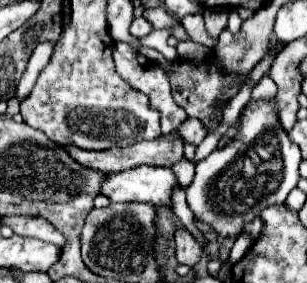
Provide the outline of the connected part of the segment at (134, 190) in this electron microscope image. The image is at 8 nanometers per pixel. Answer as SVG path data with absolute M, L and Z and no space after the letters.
M140 166L132 170L124 170L118 174L108 174L106 182L102 184L102 194L110 198L110 202L148 202L154 206L168 206L172 208L172 190L180 186L174 172L170 168L158 166Z

